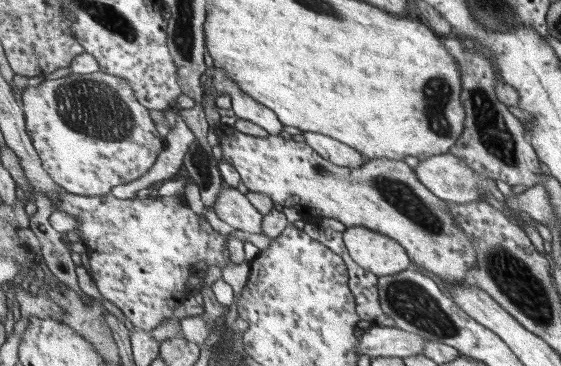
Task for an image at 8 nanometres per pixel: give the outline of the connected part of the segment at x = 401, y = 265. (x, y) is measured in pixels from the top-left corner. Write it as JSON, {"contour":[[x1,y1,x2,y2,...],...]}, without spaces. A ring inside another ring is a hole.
{"contour":[[349,226,344,241,350,256,365,270,377,276,391,276,412,268,412,259,403,245,376,230]]}

